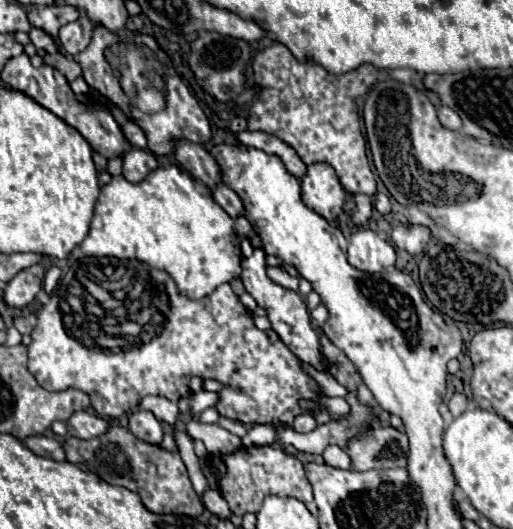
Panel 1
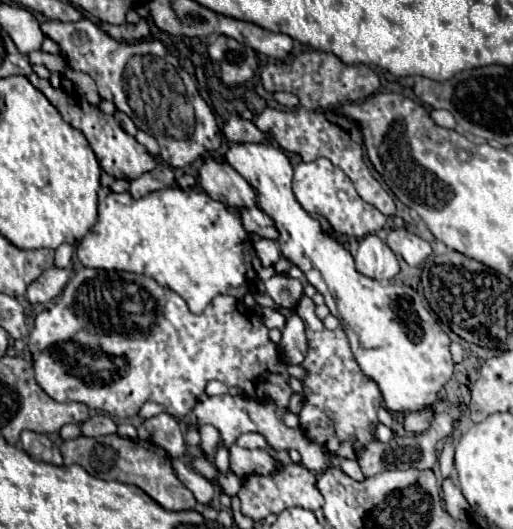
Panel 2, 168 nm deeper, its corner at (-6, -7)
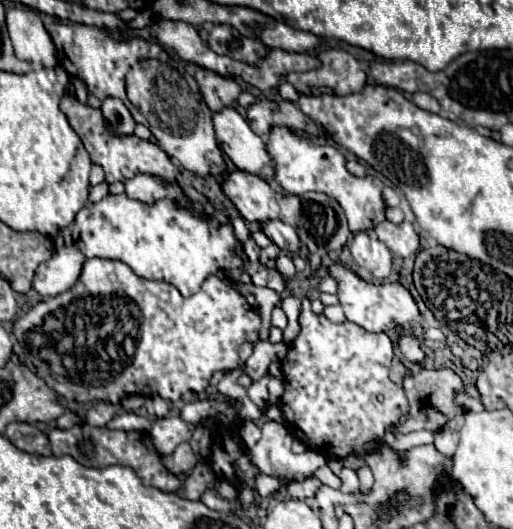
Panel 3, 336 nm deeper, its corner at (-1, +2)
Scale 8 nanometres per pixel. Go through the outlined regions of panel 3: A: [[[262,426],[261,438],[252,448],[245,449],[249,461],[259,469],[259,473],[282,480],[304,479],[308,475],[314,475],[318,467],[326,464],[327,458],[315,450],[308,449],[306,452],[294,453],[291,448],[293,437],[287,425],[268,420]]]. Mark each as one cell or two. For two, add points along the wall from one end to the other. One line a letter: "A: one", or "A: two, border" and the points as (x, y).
A: one

